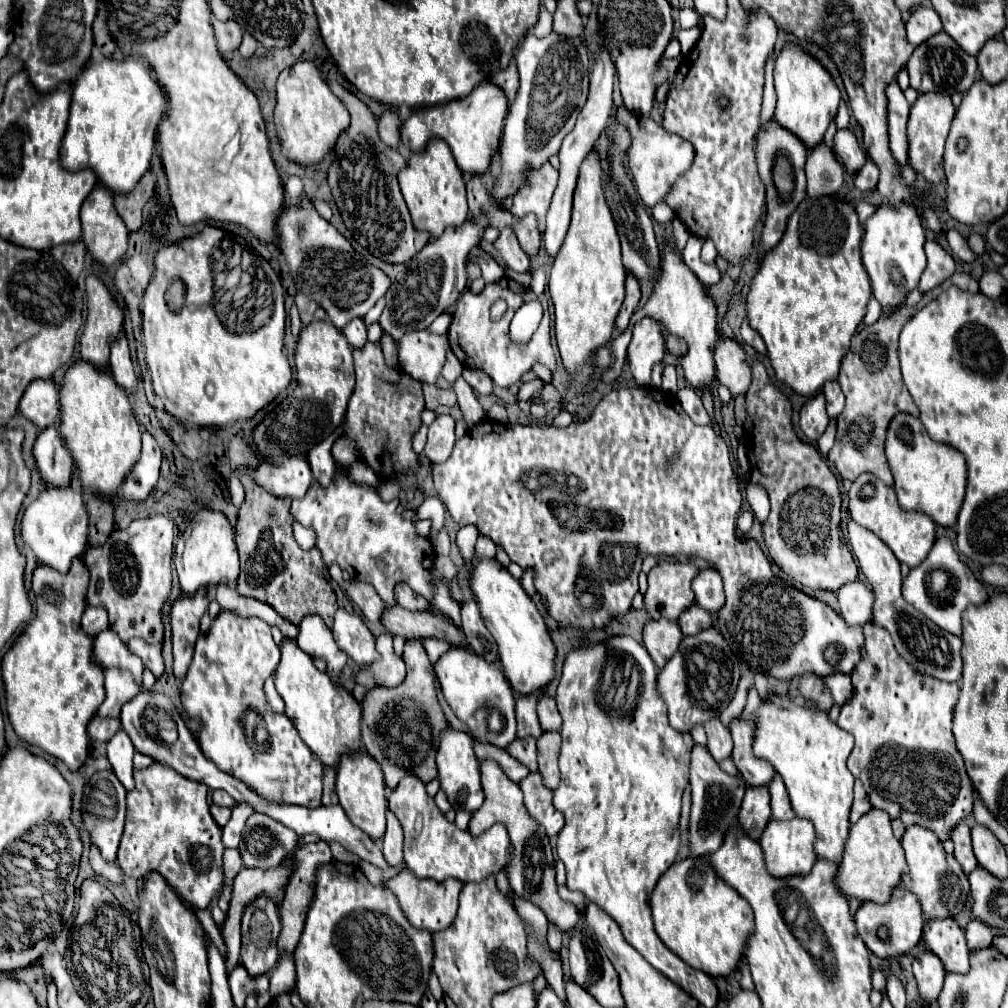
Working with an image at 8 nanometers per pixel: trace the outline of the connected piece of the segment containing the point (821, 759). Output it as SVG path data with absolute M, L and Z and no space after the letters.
M781 692L763 702L753 716L759 728L753 740L753 752L769 760L783 776L795 814L813 822L817 832L815 856L839 866L851 828L849 814L855 778L847 770L847 758L853 750L853 736L829 722L827 712L821 712L813 702L801 698L791 700L789 696L781 696Z

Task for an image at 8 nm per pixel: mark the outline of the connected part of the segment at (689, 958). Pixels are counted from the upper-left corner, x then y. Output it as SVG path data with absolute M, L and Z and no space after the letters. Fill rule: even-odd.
M693 858L673 864L661 876L651 894L651 912L661 942L665 942L667 948L675 952L681 960L685 960L691 968L703 970L713 978L729 976L735 970L737 962L743 956L745 940L753 930L753 910L749 908L749 902L735 888L729 888L729 884L725 884L725 880L721 880L709 864L703 864Z

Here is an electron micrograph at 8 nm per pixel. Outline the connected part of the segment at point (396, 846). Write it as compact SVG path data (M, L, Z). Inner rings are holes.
M387 812L387 830L383 836L383 856L389 866L403 864L403 830L399 820Z

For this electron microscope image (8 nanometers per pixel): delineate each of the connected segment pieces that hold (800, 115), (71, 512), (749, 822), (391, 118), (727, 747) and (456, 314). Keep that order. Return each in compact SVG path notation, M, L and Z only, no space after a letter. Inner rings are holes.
M785 42L775 62L775 90L775 120L797 134L807 144L807 148L815 148L817 144L821 144L829 122L837 116L837 106L841 100L841 92L829 70L797 42Z
M73 484L71 488L45 488L39 498L25 510L21 520L21 540L27 548L33 550L39 564L49 566L61 574L69 570L69 564L75 556L85 554L87 542L87 510L83 502L81 486Z
M747 786L739 810L741 826L755 838L761 838L767 822L771 820L771 794L767 786Z
M385 110L379 118L377 118L377 130L379 130L379 138L387 144L387 146L395 146L399 148L401 142L399 142L399 126L401 126L401 120L395 112L391 110Z
M713 716L709 722L705 722L705 732L707 732L707 748L711 756L717 762L729 758L733 750L733 740L729 728L719 720L719 716Z
M501 278L499 282L487 284L483 288L481 294L471 294L465 292L453 310L453 322L449 326L449 344L453 354L459 358L459 362L465 368L475 368L475 370L483 370L499 388L509 388L513 384L517 384L521 380L521 376L525 372L531 370L533 364L543 364L547 366L551 372L555 370L555 352L551 346L551 328L549 328L549 316L545 312L545 318L541 320L539 330L533 334L533 338L523 344L523 346L513 346L509 340L509 322L513 318L513 314L529 300L531 292L527 292L525 288L521 288L517 282L511 282L507 278ZM497 298L503 298L507 302L507 314L501 322L491 322L491 306Z

